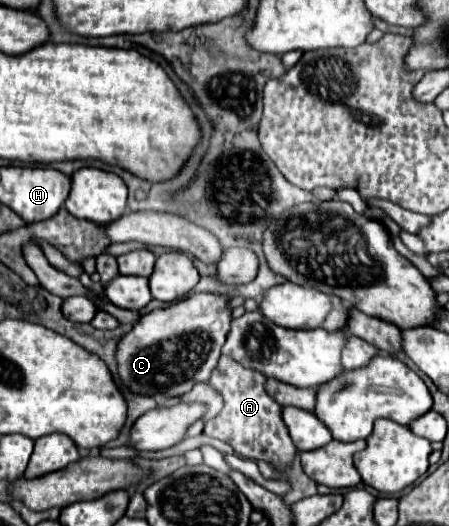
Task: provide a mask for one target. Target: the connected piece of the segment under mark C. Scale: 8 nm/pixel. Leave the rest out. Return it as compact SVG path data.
M193 293L165 309L143 315L115 349L119 379L133 395L181 397L195 383L207 381L215 369L225 335L229 333L231 307L223 295Z

